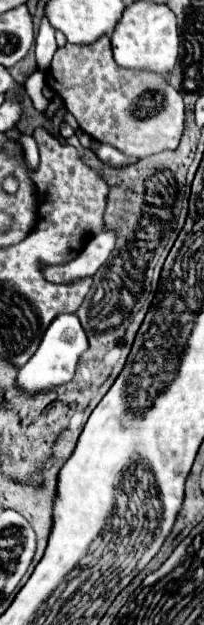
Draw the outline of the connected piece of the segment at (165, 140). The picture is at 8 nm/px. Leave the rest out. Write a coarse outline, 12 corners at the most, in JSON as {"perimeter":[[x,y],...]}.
{"perimeter":[[108,36],[66,44],[46,82],[90,138],[172,150],[182,96],[120,68]]}

